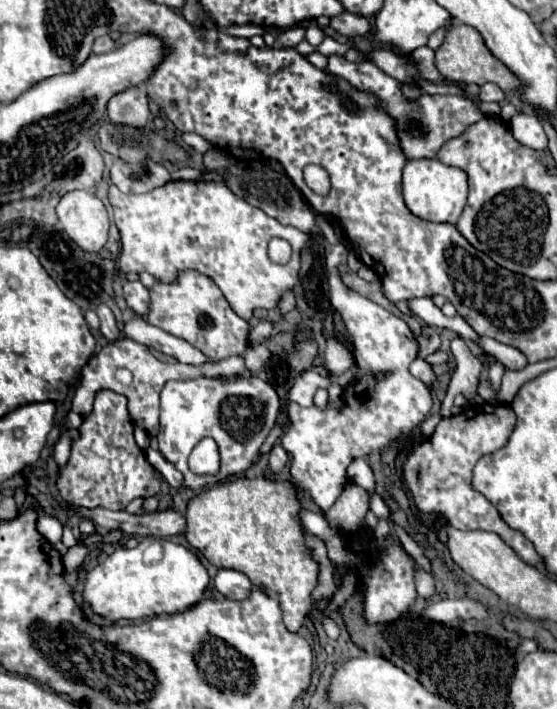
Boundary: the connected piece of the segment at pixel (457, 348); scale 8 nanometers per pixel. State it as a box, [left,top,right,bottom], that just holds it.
[439,336,481,418]

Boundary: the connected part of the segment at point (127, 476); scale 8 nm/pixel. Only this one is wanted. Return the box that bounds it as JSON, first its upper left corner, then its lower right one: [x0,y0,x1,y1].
[57,390,161,510]

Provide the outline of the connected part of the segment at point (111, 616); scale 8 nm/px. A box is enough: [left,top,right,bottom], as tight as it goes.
[83,538,209,622]

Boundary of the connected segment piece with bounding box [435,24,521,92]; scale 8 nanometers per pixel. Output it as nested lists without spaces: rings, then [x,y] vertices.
[[[453,24],[451,30],[445,34],[443,44],[437,48],[435,52],[435,66],[439,70],[439,74],[449,80],[449,82],[457,82],[457,84],[487,84],[493,82],[497,84],[501,90],[515,90],[521,86],[521,82],[507,70],[507,66],[503,66],[485,46],[481,34],[467,26],[467,24]]]

